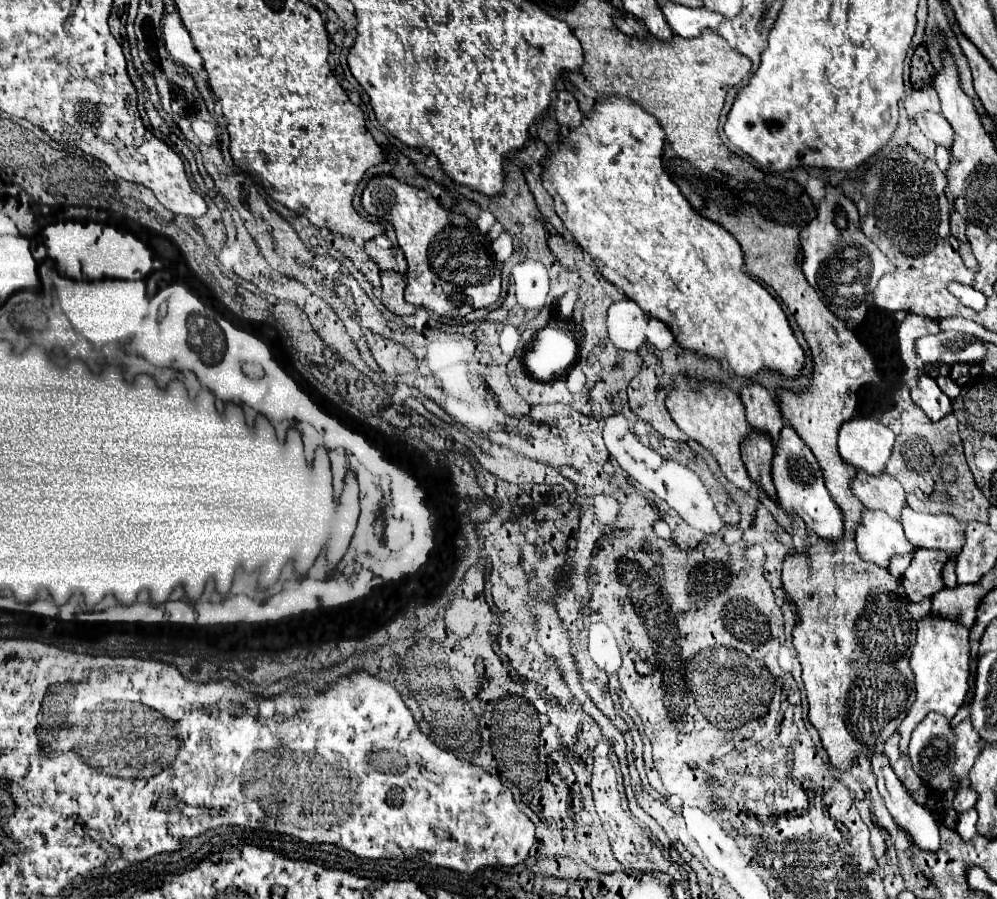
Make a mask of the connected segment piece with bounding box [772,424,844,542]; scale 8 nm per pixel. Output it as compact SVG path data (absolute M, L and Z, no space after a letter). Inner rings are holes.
M786 424L780 432L780 440L772 460L772 478L774 478L778 502L784 506L786 512L794 510L806 522L806 526L812 528L814 534L824 540L834 542L842 538L842 532L844 532L842 510L830 498L812 450L802 442L802 438L796 434L796 430L790 424Z

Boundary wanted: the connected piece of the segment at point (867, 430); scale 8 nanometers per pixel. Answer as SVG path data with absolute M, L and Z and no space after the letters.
M874 416L846 420L840 428L840 456L854 468L878 474L886 468L894 444L894 432Z

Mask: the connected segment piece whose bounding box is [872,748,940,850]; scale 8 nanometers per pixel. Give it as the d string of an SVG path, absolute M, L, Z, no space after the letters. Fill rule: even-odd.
M876 748L872 752L872 770L874 770L874 776L878 780L878 790L890 810L890 814L894 816L894 820L912 836L912 840L922 848L922 850L938 850L940 848L940 836L938 836L938 822L936 818L932 816L930 810L926 810L924 806L916 804L914 798L906 792L906 788L902 786L900 778L894 774L888 758L884 756L884 752L880 748Z

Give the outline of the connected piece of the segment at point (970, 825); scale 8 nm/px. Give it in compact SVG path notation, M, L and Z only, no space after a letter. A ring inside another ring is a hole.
M974 808L958 814L958 828L956 830L960 836L964 836L964 840L970 840L970 836L976 834L976 816L978 816L978 812Z

